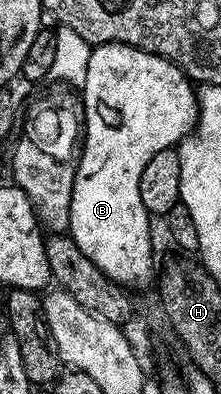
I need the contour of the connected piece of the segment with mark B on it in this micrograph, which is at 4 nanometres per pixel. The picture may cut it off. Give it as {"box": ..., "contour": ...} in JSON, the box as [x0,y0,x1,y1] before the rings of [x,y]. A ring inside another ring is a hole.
{"box":[69,45,199,291],"contour":[[[96,45],[90,50],[85,83],[81,87],[81,148],[75,166],[73,199],[69,207],[69,235],[77,243],[77,247],[81,247],[81,251],[85,251],[85,255],[89,255],[89,259],[93,259],[93,263],[97,263],[97,267],[101,267],[101,271],[105,271],[105,275],[109,275],[109,279],[113,279],[118,285],[122,285],[128,290],[136,291],[135,289],[149,284],[150,281],[152,284],[157,273],[157,261],[155,265],[155,257],[151,254],[151,221],[153,221],[153,217],[147,212],[145,203],[141,203],[141,171],[145,171],[145,163],[149,163],[149,159],[157,151],[176,148],[183,138],[194,130],[195,122],[198,120],[199,98],[196,86],[191,78],[185,76],[169,59],[146,53],[137,47],[128,45]]]}

